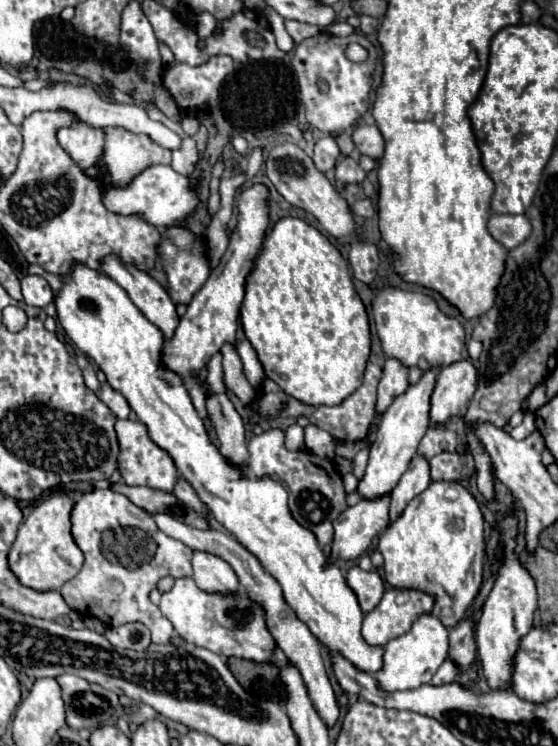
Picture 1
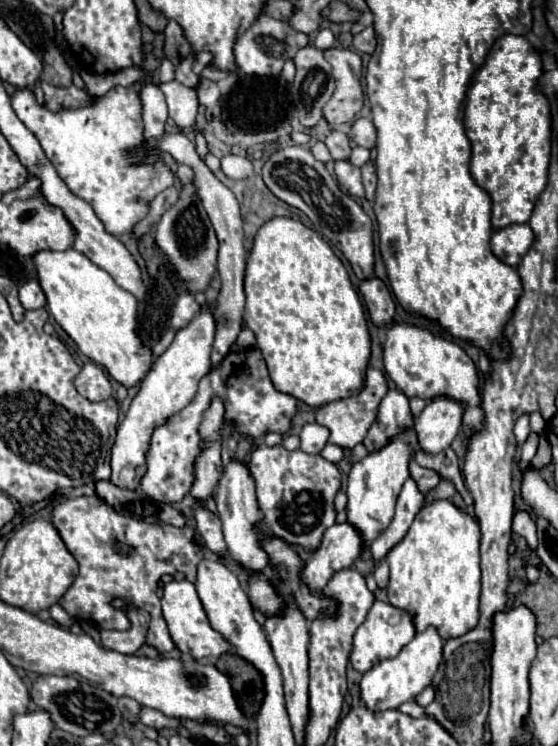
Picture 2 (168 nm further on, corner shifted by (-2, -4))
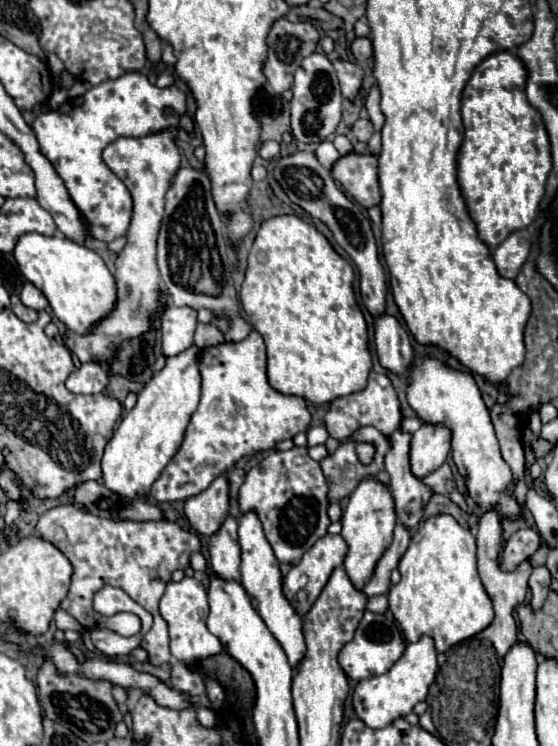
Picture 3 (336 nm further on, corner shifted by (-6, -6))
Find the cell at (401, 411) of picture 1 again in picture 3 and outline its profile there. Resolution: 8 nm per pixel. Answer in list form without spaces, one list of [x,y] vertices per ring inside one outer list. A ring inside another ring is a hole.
[[[374,476],[360,480],[356,490],[348,498],[348,504],[342,516],[342,532],[340,532],[348,544],[344,568],[350,580],[356,584],[356,588],[364,588],[364,584],[370,580],[370,574],[374,572],[378,558],[390,546],[394,526],[396,526],[396,508],[394,508],[394,496],[390,492],[390,486],[382,484]]]

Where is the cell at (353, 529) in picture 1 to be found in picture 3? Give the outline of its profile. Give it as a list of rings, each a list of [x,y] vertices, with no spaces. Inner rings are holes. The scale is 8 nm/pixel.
[[[326,534],[286,574],[286,578],[284,578],[284,596],[290,600],[290,604],[300,614],[306,614],[310,610],[310,604],[314,604],[314,600],[318,598],[318,592],[322,592],[322,588],[326,586],[326,580],[330,578],[330,572],[344,564],[346,552],[348,552],[348,544],[346,544],[346,540],[340,534]]]

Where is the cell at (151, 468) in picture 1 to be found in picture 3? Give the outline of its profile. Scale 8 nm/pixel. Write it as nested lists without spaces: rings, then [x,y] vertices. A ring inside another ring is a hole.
[[[258,332],[242,342],[224,342],[202,350],[200,358],[202,396],[190,418],[182,446],[152,484],[150,494],[158,502],[176,502],[196,496],[210,482],[224,474],[236,460],[262,450],[272,450],[276,442],[294,438],[310,426],[306,400],[276,392],[266,380],[266,348]]]

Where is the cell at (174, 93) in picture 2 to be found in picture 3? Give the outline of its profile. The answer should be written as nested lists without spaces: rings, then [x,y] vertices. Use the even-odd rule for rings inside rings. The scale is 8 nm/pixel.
[[[126,72],[124,76],[120,76],[116,80],[106,80],[98,86],[92,86],[84,96],[66,100],[58,110],[40,112],[34,118],[32,128],[36,132],[40,148],[42,148],[44,156],[54,164],[58,176],[64,180],[64,184],[68,188],[70,198],[84,214],[84,220],[90,224],[90,236],[94,236],[96,240],[102,240],[102,242],[112,242],[118,236],[124,236],[128,232],[130,214],[132,214],[130,194],[128,194],[124,182],[102,160],[102,150],[120,136],[142,137],[150,132],[158,132],[171,126],[178,128],[179,119],[184,112],[186,112],[186,94],[176,84],[168,86],[168,88],[158,88],[156,84],[150,84],[144,74]],[[166,108],[172,110],[173,116],[164,114]]]

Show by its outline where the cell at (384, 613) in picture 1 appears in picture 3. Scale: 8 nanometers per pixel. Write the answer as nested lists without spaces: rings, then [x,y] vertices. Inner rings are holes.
[[[366,610],[364,618],[360,620],[360,624],[356,628],[352,642],[340,650],[338,662],[352,680],[362,680],[362,678],[370,678],[370,676],[388,672],[392,668],[392,664],[402,656],[404,650],[406,650],[406,640],[402,636],[398,624],[392,618],[386,618],[384,614],[374,614],[374,612]]]

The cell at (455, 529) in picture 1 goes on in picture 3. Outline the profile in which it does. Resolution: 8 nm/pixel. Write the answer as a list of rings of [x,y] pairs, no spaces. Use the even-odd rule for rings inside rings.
[[[450,514],[428,518],[420,530],[412,534],[398,570],[402,578],[390,588],[388,604],[406,642],[418,642],[422,636],[432,636],[436,652],[444,652],[482,632],[494,618],[490,598],[482,588],[476,568],[476,538]]]

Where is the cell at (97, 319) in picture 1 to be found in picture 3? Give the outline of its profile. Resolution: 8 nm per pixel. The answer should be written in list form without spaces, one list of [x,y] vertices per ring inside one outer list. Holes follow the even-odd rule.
[[[38,232],[20,236],[14,258],[20,272],[48,298],[52,312],[68,330],[78,334],[90,334],[100,320],[114,312],[118,300],[118,288],[114,284],[114,274],[106,268],[104,260],[90,248],[80,246],[68,238],[44,236]]]

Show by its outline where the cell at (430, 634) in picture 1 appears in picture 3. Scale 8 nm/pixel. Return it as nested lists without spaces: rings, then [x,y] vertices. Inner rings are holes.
[[[422,636],[416,644],[406,646],[406,652],[402,654],[402,658],[386,674],[364,678],[358,682],[352,696],[356,716],[364,720],[364,724],[368,724],[370,728],[384,728],[396,718],[406,716],[408,712],[412,712],[412,708],[418,702],[426,698],[428,688],[434,682],[436,670],[438,670],[438,664],[436,664],[434,640],[430,640],[430,636]]]

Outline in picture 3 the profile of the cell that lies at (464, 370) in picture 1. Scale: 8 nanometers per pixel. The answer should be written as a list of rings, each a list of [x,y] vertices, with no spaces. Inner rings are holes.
[[[422,422],[422,426],[412,434],[410,442],[412,474],[424,478],[432,470],[440,468],[450,454],[450,440],[452,440],[450,428]]]

